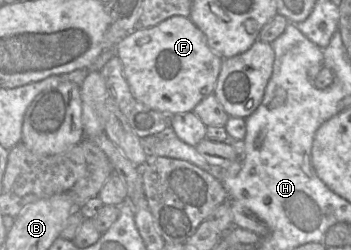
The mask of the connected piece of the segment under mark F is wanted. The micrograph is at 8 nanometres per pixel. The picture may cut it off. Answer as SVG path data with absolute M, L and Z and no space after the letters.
M172 16L150 28L136 28L118 42L116 51L134 98L164 114L192 112L200 101L213 94L222 63L222 58L209 48L203 32L183 16Z

